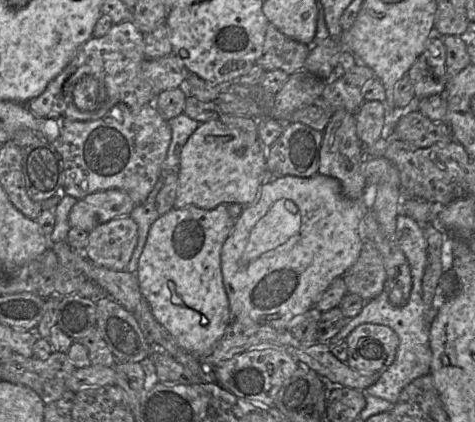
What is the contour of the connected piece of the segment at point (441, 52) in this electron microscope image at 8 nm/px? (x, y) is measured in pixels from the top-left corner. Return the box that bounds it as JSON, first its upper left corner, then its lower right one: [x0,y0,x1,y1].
[408,38,447,100]

